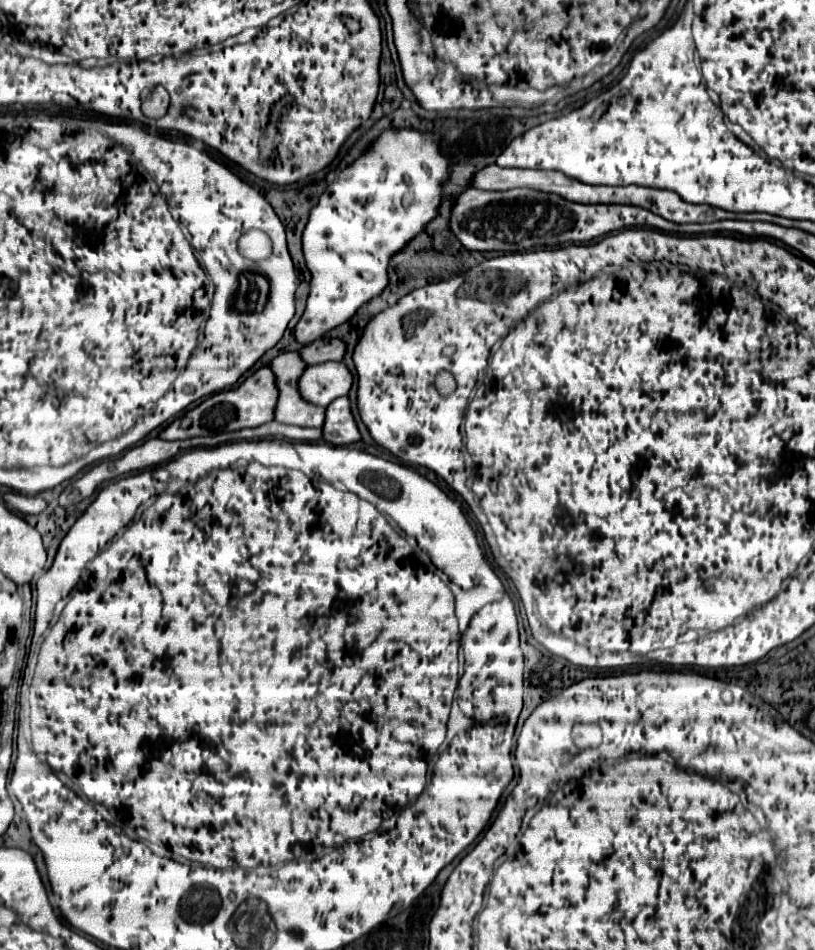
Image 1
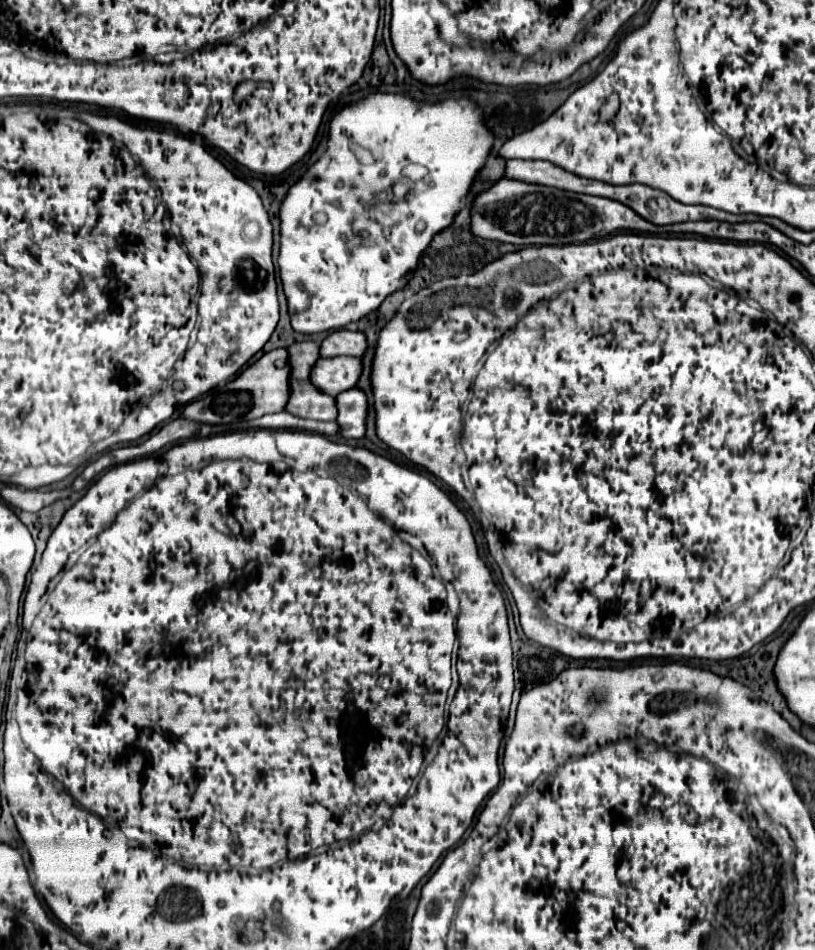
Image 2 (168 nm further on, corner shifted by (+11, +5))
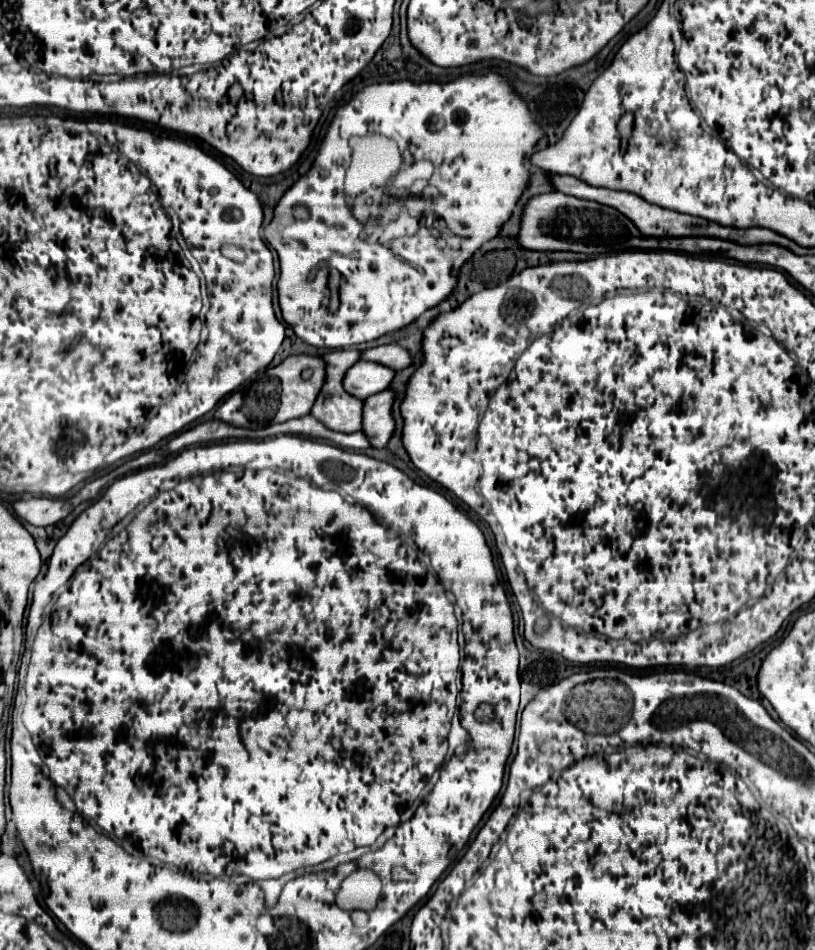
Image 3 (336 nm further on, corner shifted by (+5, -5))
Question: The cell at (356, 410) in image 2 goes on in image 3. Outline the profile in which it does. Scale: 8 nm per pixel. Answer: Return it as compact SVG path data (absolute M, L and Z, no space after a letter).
M382 390L364 400L362 432L366 434L372 448L384 448L394 432L394 420L392 420L390 410L392 410L390 390Z

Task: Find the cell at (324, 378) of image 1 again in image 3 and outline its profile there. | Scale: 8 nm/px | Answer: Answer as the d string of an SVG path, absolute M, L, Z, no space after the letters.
M356 362L356 366L350 366L348 374L344 374L344 390L364 400L388 388L392 378L394 378L392 368L386 368L378 362Z

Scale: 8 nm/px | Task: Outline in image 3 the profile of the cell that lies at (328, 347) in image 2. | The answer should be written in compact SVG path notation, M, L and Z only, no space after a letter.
M388 344L388 346L376 346L376 348L368 348L362 350L364 352L364 360L372 360L372 362L380 362L388 368L394 370L402 370L406 366L412 364L412 358L408 354L408 350L404 350L398 344Z

